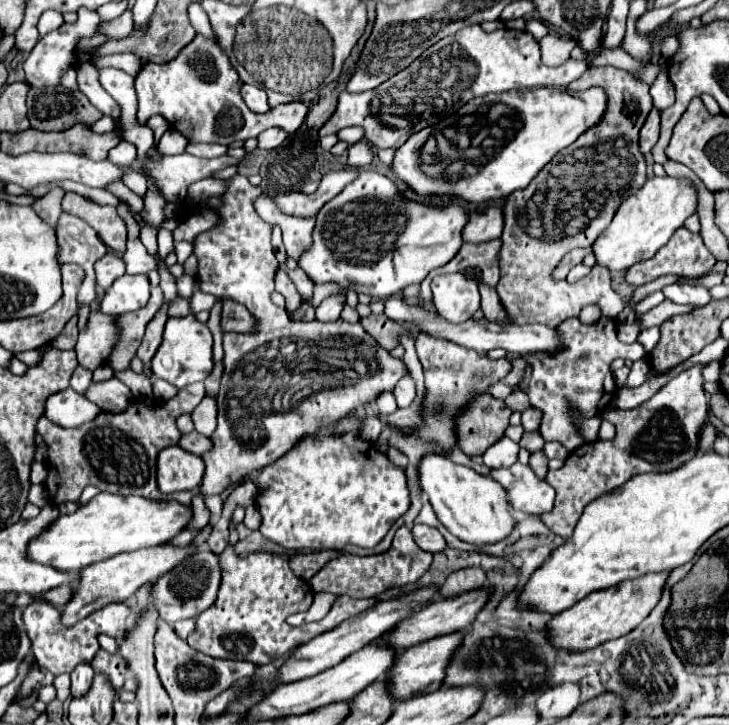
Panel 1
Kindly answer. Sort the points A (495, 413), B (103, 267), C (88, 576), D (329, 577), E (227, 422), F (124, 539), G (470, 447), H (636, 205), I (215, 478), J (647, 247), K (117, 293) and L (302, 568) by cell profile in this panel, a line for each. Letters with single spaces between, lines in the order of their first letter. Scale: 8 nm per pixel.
A G
B
C
D
E I
F
H J
K
L

